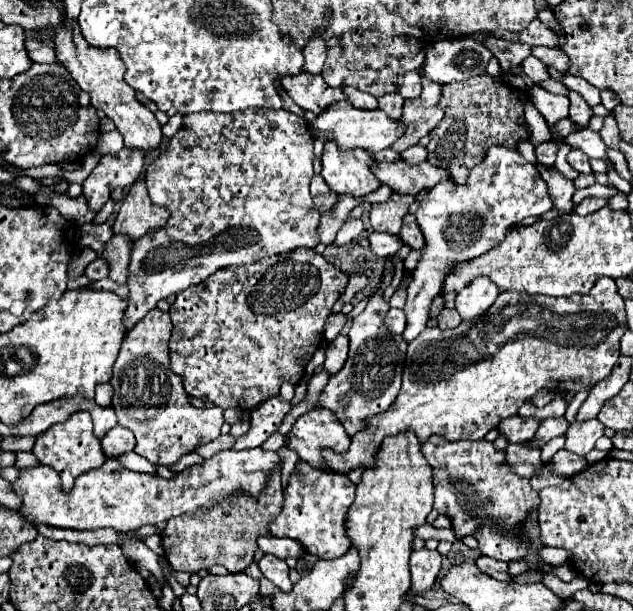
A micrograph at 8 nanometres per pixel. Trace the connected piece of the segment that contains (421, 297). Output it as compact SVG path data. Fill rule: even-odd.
M488 148L486 158L476 168L472 168L464 186L450 180L436 184L436 188L428 192L416 210L416 220L424 232L426 246L408 286L408 298L404 306L406 330L402 332L402 338L412 342L426 328L430 302L440 294L444 272L454 262L484 254L488 248L494 248L500 244L500 240L504 240L510 226L520 224L526 216L540 216L550 208L552 200L548 186L542 180L538 168L510 148Z

